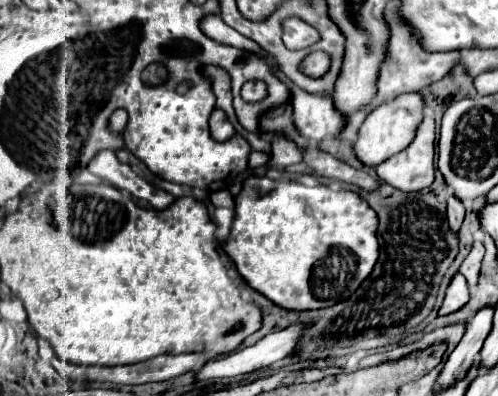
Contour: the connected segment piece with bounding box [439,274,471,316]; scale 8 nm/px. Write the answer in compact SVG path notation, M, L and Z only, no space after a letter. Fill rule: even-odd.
M455 274L453 282L449 284L447 292L445 292L445 300L443 300L443 306L439 310L441 316L447 316L447 314L453 314L457 310L461 310L467 302L469 302L469 288L467 288L467 282L461 274Z

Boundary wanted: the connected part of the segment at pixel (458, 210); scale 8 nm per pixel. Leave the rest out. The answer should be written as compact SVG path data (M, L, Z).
M449 198L447 200L447 220L449 220L449 228L453 234L459 232L461 224L463 224L463 218L465 218L465 208L461 202L457 202L457 198Z

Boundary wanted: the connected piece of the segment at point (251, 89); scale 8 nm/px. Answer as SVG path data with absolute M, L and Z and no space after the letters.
M247 82L241 90L241 96L247 100L247 102L255 102L255 100L261 100L265 94L265 84L263 82Z

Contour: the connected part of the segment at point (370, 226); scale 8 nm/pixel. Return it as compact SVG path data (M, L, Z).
M253 174L253 176L247 176L243 180L243 190L235 198L235 204L237 204L237 216L235 216L229 240L223 246L223 250L233 258L239 274L247 280L247 284L251 288L255 288L257 292L261 292L263 296L269 296L271 302L277 302L277 306L281 306L281 308L287 308L287 310L317 310L317 308L333 306L333 304L349 298L369 278L369 274L373 272L373 268L377 264L377 258L379 258L379 242L377 242L377 224L379 222L377 222L377 214L355 192L349 192L349 190L333 192L327 186L309 188L309 186L299 184L299 182L275 182L275 180L267 178L267 176L255 176Z

